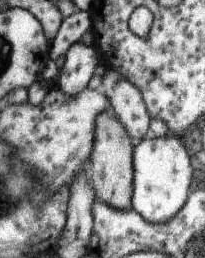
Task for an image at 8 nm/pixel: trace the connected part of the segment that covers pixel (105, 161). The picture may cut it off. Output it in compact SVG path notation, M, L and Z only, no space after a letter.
M109 112L97 116L97 133L95 134L94 151L90 157L88 173L92 178L92 185L96 189L97 197L106 204L126 210L132 208L134 197L134 146L126 127L116 116Z

